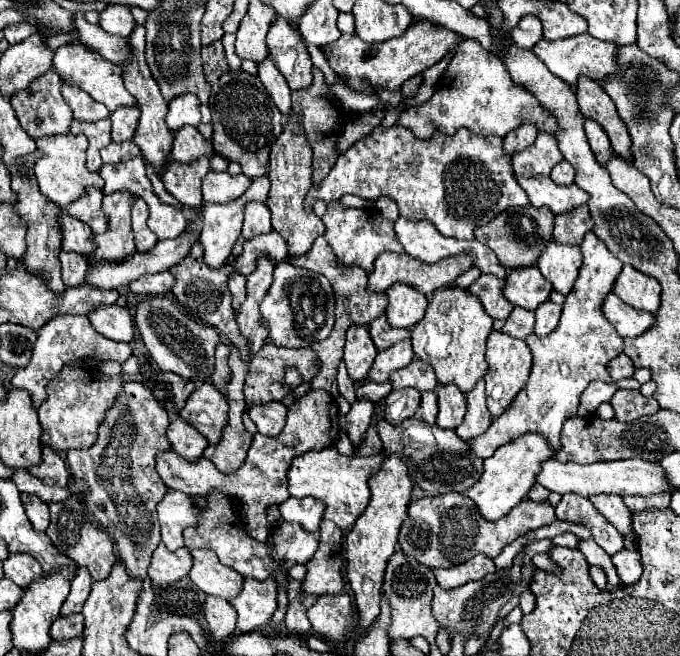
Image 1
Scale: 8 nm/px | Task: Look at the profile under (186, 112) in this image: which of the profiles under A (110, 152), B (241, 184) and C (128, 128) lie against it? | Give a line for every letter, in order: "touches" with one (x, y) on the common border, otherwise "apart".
A: apart
B: apart
C: apart

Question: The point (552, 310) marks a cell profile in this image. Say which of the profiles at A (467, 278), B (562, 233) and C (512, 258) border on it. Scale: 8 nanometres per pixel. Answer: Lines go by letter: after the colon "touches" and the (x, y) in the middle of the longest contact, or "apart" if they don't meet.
A: apart
B: apart
C: apart

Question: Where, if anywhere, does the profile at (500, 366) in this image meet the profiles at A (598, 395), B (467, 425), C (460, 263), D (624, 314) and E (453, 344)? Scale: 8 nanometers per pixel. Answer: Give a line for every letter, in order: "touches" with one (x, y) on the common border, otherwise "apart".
A: apart
B: touches (486, 398)
C: apart
D: apart
E: touches (484, 354)

